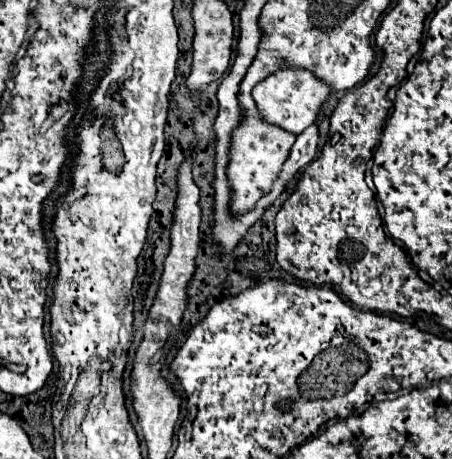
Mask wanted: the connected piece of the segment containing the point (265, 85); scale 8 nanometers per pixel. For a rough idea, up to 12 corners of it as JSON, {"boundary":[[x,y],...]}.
{"boundary":[[301,67],[261,79],[253,99],[295,135],[313,125],[329,85]]}

